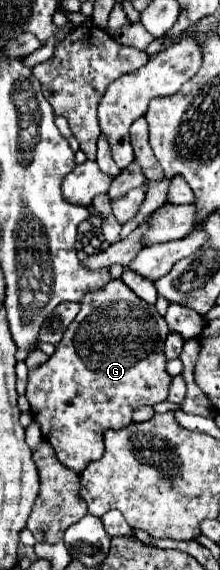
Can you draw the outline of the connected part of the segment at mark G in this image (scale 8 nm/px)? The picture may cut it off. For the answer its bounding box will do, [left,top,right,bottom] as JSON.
[26,281,172,473]

